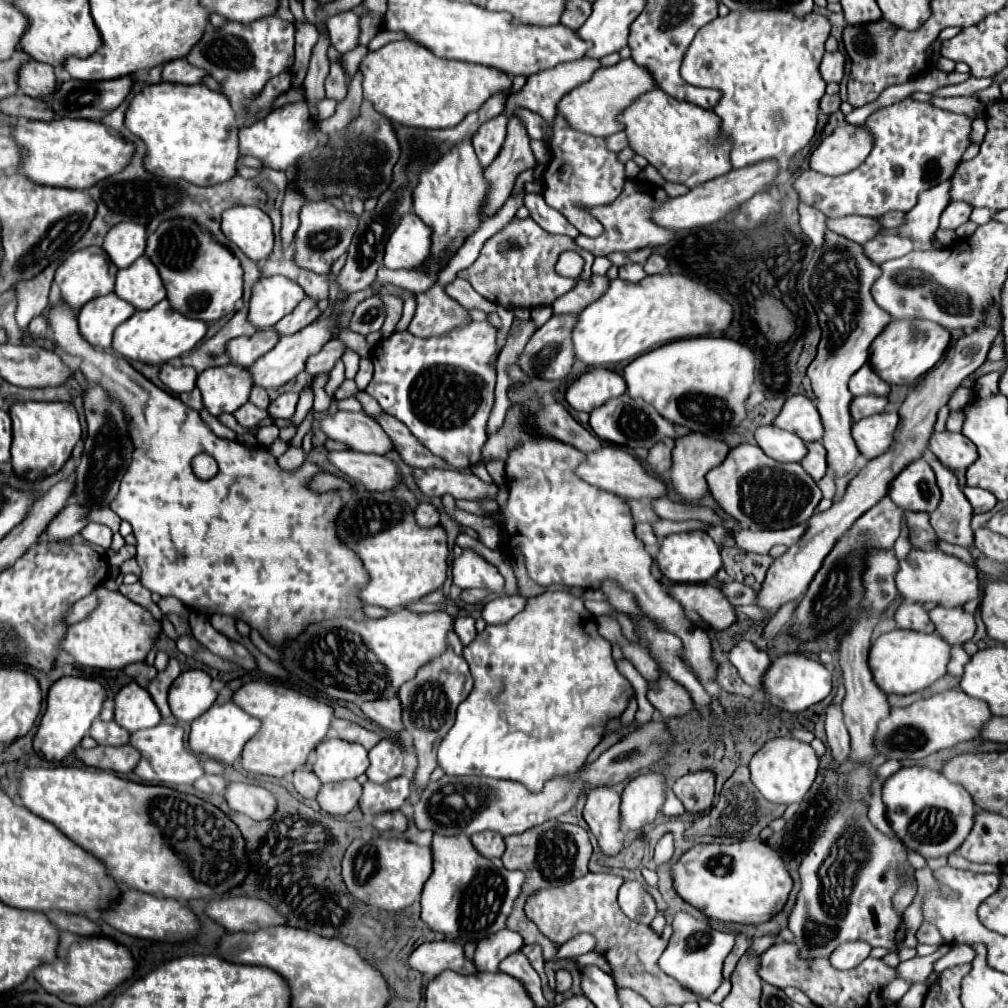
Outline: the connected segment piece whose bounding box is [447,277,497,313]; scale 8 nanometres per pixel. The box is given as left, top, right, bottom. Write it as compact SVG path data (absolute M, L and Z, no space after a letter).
M455 279L449 287L447 287L447 293L451 295L451 297L455 297L463 307L467 307L467 309L479 309L479 311L483 311L483 313L495 313L497 311L497 305L495 303L491 303L491 301L487 301L487 299L483 299L479 293L475 293L473 291L473 287L465 281L465 279Z

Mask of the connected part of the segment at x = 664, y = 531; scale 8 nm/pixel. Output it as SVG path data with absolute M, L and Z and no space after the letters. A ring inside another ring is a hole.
M657 521L653 523L653 529L655 529L655 535L659 539L667 537L669 533L681 533L681 531L691 531L691 529L703 529L699 521Z

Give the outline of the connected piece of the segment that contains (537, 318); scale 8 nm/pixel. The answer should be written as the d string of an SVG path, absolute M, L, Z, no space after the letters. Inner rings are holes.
M535 307L535 309L531 309L531 319L533 319L537 325L547 323L547 319L551 319L551 315L553 315L551 307Z

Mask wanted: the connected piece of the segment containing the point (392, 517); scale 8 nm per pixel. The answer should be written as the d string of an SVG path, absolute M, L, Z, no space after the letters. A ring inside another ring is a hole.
M367 489L353 493L337 519L337 531L341 541L361 557L371 575L369 585L359 593L367 605L401 609L441 589L447 579L449 545L445 529L441 525L417 525L411 507L395 495Z

